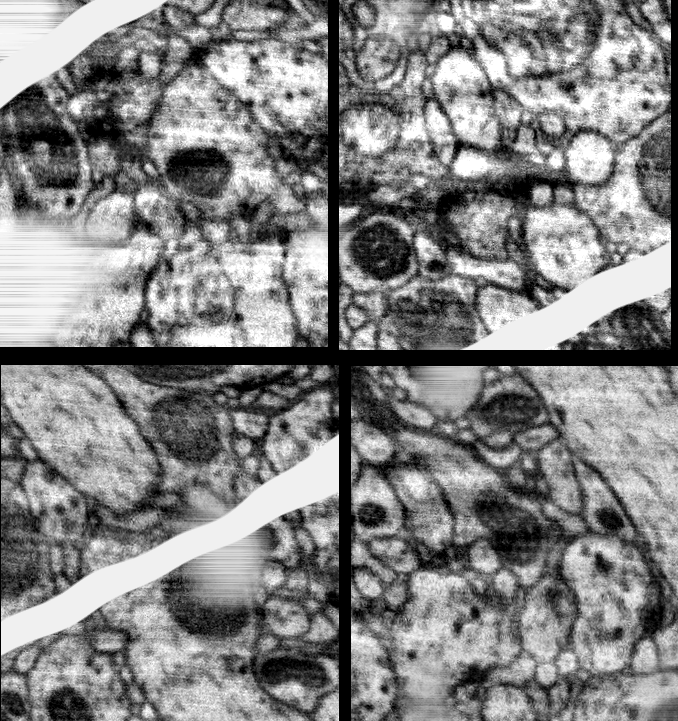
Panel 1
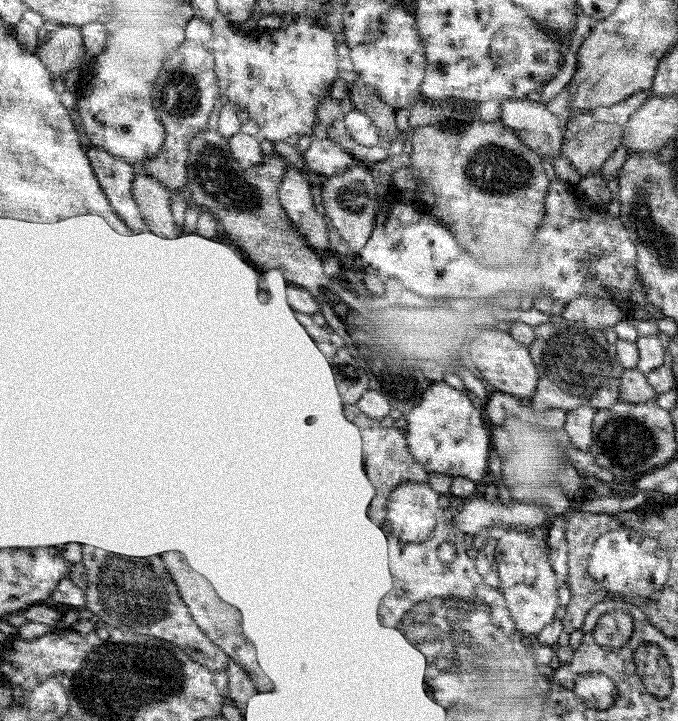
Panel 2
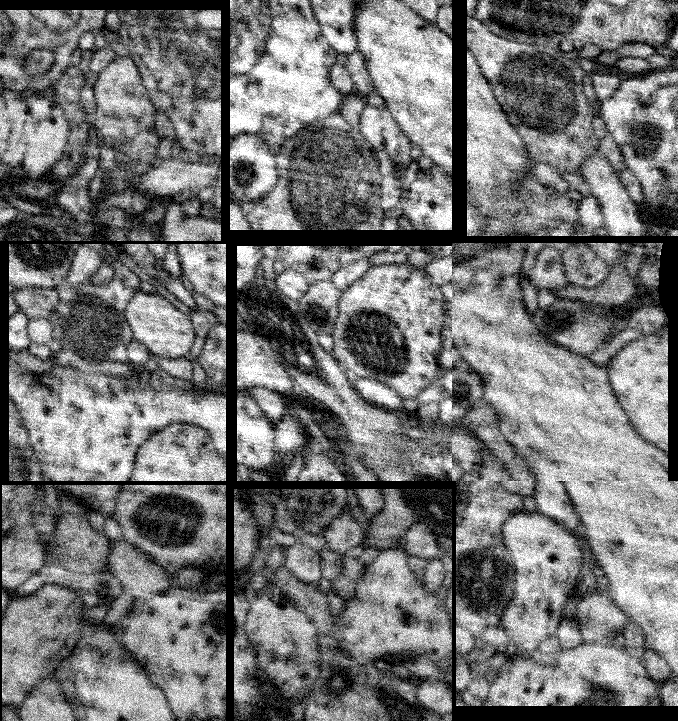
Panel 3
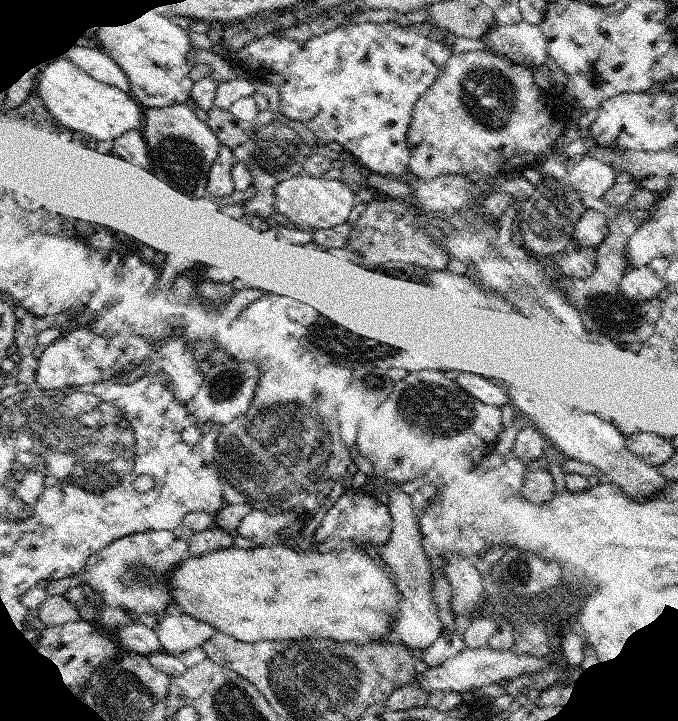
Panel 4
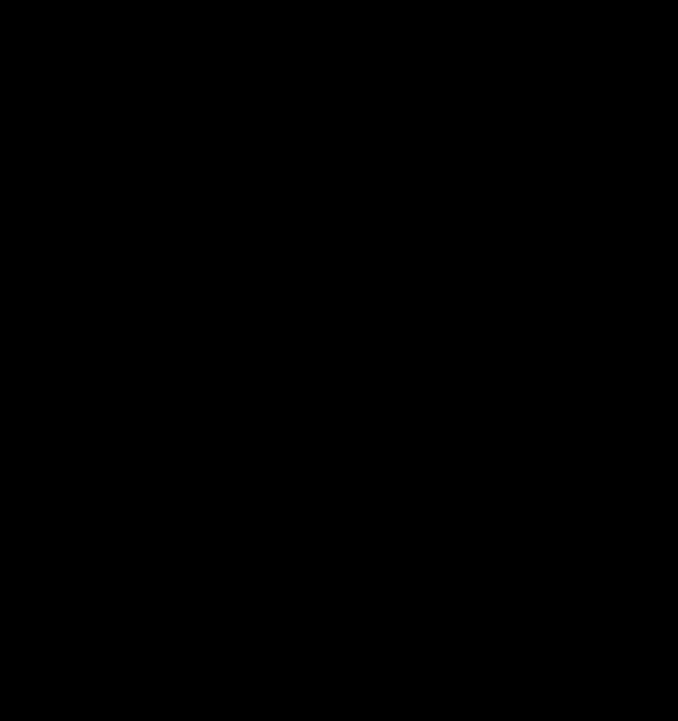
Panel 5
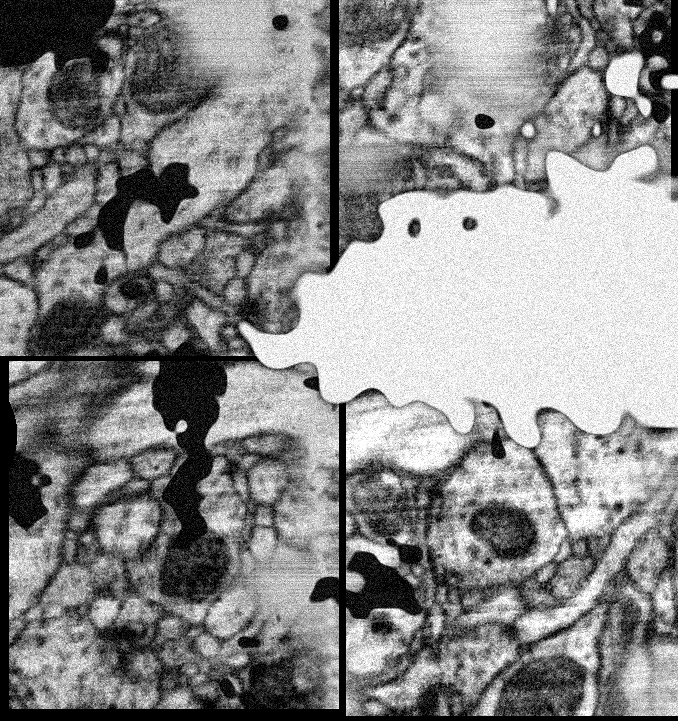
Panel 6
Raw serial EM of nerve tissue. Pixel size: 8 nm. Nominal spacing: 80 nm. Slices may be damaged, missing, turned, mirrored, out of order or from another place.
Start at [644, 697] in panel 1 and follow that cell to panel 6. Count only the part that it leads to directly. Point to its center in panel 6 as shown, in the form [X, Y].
[65, 671]

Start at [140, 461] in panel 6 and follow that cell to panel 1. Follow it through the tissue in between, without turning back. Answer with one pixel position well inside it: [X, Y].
[555, 461]

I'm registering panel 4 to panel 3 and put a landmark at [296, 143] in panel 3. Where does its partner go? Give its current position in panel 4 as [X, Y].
[225, 447]

